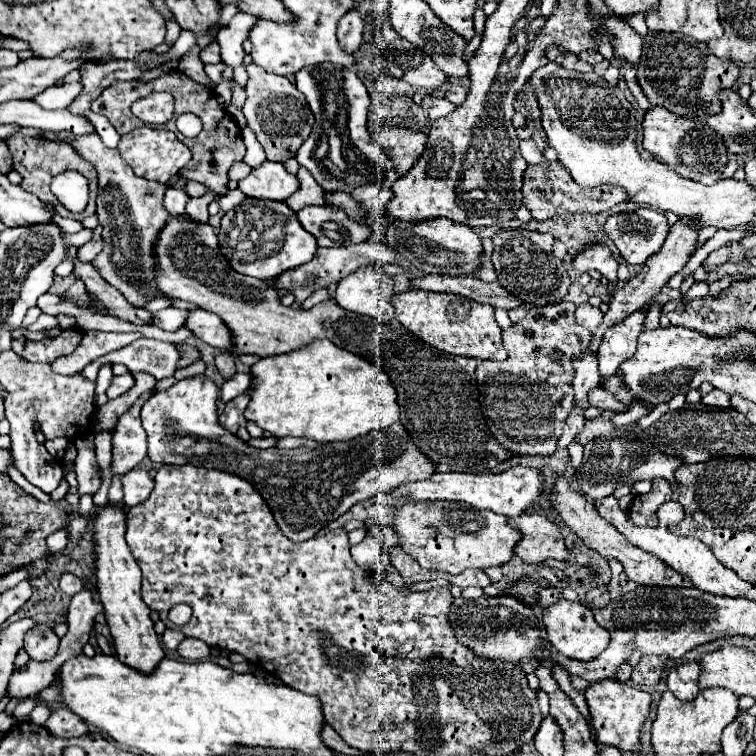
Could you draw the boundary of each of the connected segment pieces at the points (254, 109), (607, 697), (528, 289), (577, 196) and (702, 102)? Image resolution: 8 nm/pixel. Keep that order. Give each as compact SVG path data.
M254 62L248 64L248 84L246 84L246 104L244 104L244 116L248 120L248 126L256 134L258 142L266 150L266 158L270 162L286 162L288 158L294 158L302 142L308 138L310 128L314 124L312 110L308 108L304 94L296 90L294 84L290 84L284 76L268 74L264 68L256 66Z
M608 678L602 682L590 684L590 688L586 690L584 696L586 696L588 708L592 714L592 726L594 726L596 736L602 744L610 744L610 746L616 746L616 748L628 750L628 752L640 750L640 726L648 718L650 700L652 700L648 692L642 692L638 688L632 688L628 684Z
M502 230L496 232L492 240L496 246L492 254L492 264L498 282L502 288L512 292L512 296L524 300L524 304L528 306L544 306L552 302L556 304L566 298L572 280L566 274L566 266L562 266L562 260L552 256L554 238L550 234L538 234L528 230Z
M544 160L540 164L528 164L524 170L524 184L522 184L522 204L530 210L536 222L554 220L566 214L598 214L608 212L614 204L626 202L626 192L616 186L600 186L600 188L582 188L578 186L564 164Z
M648 32L646 40L644 40L644 48L642 48L642 56L640 56L640 64L636 68L636 80L642 88L642 92L646 94L646 98L650 100L650 104L654 106L664 106L668 108L672 114L676 116L684 116L684 118L698 118L698 116L710 116L720 112L722 104L720 104L720 92L724 88L732 88L738 80L738 66L730 60L720 60L714 54L708 52L708 46L704 42L698 40L688 40L688 36L676 36L672 32L662 34L662 32Z

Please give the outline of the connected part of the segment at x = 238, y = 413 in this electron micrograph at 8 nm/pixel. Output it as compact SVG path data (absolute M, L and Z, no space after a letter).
M248 390L244 394L240 394L236 400L228 402L222 416L220 416L220 426L228 428L228 432L236 434L240 426L246 424L246 418L244 418L244 410L248 406Z

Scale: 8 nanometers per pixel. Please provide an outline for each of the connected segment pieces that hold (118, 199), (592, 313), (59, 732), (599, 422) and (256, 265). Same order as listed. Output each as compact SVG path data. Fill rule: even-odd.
M60 132L64 136L74 138L74 148L82 158L92 162L98 170L98 222L102 224L104 248L92 262L100 276L108 280L120 294L136 308L142 308L146 302L156 298L158 288L152 288L152 240L156 240L156 232L164 228L170 220L170 214L162 206L162 198L166 192L164 184L144 180L120 160L118 150L110 150L102 144L98 134L90 136L72 136L68 132Z
M588 302L580 304L576 308L576 320L578 320L578 324L582 324L586 328L598 328L602 318L604 318L604 314L600 312L600 308L592 308Z
M66 708L54 710L44 726L58 738L74 738L92 730L88 724L84 724L84 720L80 720L74 712L68 712Z
M604 410L596 420L590 420L590 422L586 422L586 426L584 426L584 432L580 432L578 436L576 436L576 440L580 442L580 444L586 444L588 440L594 440L596 436L600 436L600 434L604 434L604 432L608 432L608 430L612 430L614 428L614 424L610 422L610 416L612 416L614 412L610 412L610 410Z
M246 198L240 206L230 210L218 228L220 250L230 262L230 266L246 276L254 276L258 280L274 280L286 270L298 268L312 260L316 254L316 238L306 232L296 214L284 202L272 200L252 200ZM238 214L244 216L244 226L238 226Z

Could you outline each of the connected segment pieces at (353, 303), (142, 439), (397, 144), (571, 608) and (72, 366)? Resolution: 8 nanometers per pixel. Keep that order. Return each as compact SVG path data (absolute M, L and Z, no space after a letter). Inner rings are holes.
M364 266L338 282L334 300L344 310L390 322L394 318L392 294L394 282L390 276L378 272L376 266Z
M152 390L144 392L136 404L120 416L116 432L112 432L112 474L126 474L134 470L146 458L146 432L140 424L140 408L152 396Z
M390 126L380 132L380 148L394 162L398 176L404 176L412 164L420 160L426 140L428 136L424 136L424 132L410 132L398 126Z
M564 598L544 608L544 626L546 626L546 640L554 646L554 650L564 658L572 660L582 660L582 662L596 660L610 642L610 632L594 620L594 614L588 608L584 608L580 602L570 602Z
M88 330L82 336L80 346L70 354L62 356L56 362L52 362L52 370L56 374L74 374L80 372L86 364L94 362L96 358L120 350L122 346L128 346L128 342L134 342L138 338L144 338L142 334L112 334L112 332L98 332L98 330Z

